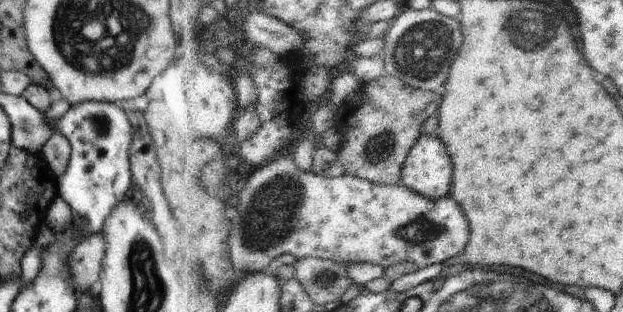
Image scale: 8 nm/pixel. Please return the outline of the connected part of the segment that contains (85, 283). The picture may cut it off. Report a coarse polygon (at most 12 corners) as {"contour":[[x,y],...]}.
{"contour":[[91,233],[68,253],[80,294],[100,281],[106,246]]}

